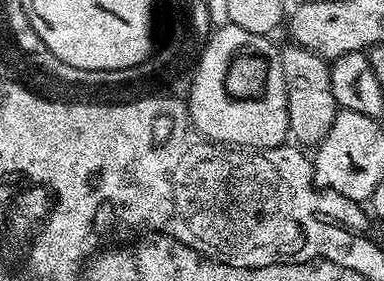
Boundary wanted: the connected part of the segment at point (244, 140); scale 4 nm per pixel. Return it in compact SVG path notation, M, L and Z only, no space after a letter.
M223 25L212 30L213 38L209 37L205 48L196 60L195 72L193 75L193 84L189 86L187 94L187 106L189 116L192 117L193 123L199 123L198 133L202 137L208 137L210 141L218 142L226 147L244 147L246 149L270 149L276 145L286 144L289 137L289 120L287 119L287 87L283 79L283 67L281 66L281 54L278 46L273 46L269 42L268 36L251 31L243 31L243 27L234 25Z

